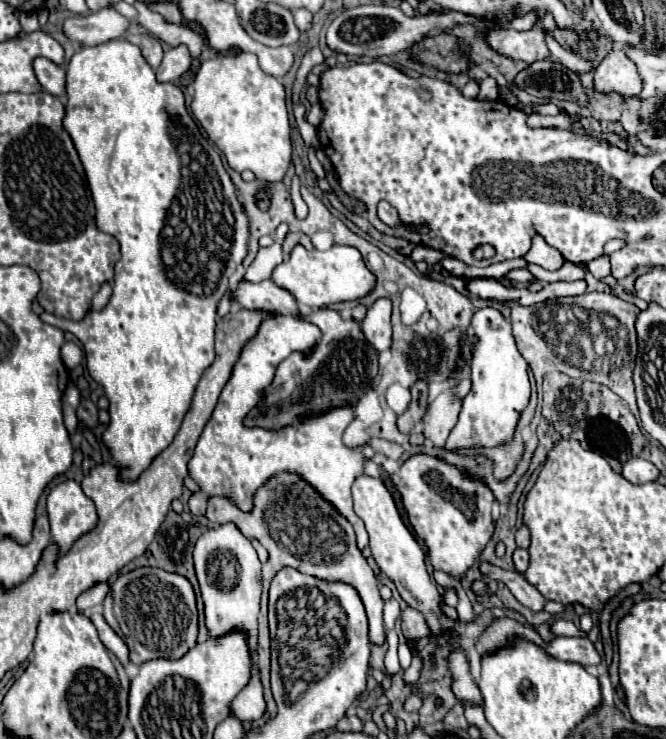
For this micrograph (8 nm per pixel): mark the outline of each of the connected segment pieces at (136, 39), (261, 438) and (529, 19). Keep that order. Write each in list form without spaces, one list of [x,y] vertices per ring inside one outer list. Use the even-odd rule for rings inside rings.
[[[128,32],[126,34],[126,40],[132,42],[132,44],[136,44],[136,46],[140,46],[142,56],[152,66],[152,70],[156,70],[160,66],[164,52],[162,52],[162,44],[154,36],[140,34],[140,32]]]
[[[240,280],[238,288],[230,292],[230,298],[244,310],[262,310],[268,312],[270,318],[264,318],[256,336],[244,344],[240,358],[232,368],[232,376],[226,382],[218,404],[194,448],[194,456],[188,462],[188,474],[200,488],[188,500],[190,512],[194,516],[202,516],[206,512],[208,498],[212,496],[224,496],[242,512],[250,512],[254,506],[254,494],[260,490],[260,486],[264,486],[272,476],[280,472],[292,472],[308,482],[318,492],[318,496],[330,502],[332,508],[354,526],[358,548],[366,548],[368,532],[352,508],[350,494],[354,480],[364,474],[366,454],[364,446],[350,448],[342,442],[344,430],[354,420],[352,406],[336,406],[320,416],[298,418],[294,424],[276,432],[260,426],[244,426],[246,414],[264,400],[264,390],[272,384],[278,364],[292,352],[310,354],[320,340],[320,328],[302,320],[292,294],[276,286],[272,280],[262,280],[256,284]]]
[[[528,14],[528,16],[516,16],[512,20],[512,24],[508,24],[508,26],[516,28],[516,30],[528,30],[534,26],[534,22],[536,22],[536,14]]]

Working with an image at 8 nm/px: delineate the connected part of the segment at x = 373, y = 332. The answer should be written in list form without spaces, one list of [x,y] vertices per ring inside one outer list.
[[[380,298],[368,310],[364,324],[362,324],[362,332],[364,332],[366,340],[376,348],[378,354],[388,352],[390,346],[392,346],[390,312],[392,312],[392,302],[386,300],[386,298]]]

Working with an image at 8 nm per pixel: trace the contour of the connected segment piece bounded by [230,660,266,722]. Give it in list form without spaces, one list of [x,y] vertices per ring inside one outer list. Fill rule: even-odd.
[[[252,660],[250,682],[230,702],[230,714],[240,722],[254,722],[258,718],[262,718],[264,712],[266,712],[266,702],[264,702],[264,694],[262,694],[260,670],[256,666],[256,660]]]

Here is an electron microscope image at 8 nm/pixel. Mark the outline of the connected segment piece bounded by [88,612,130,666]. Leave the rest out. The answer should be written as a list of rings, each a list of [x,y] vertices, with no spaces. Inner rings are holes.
[[[90,612],[88,618],[90,618],[92,624],[96,626],[102,644],[104,644],[110,652],[114,652],[116,658],[118,658],[124,666],[128,666],[128,664],[130,664],[130,658],[128,658],[128,646],[124,644],[124,640],[106,624],[106,620],[104,620],[104,616],[102,616],[100,612]]]

